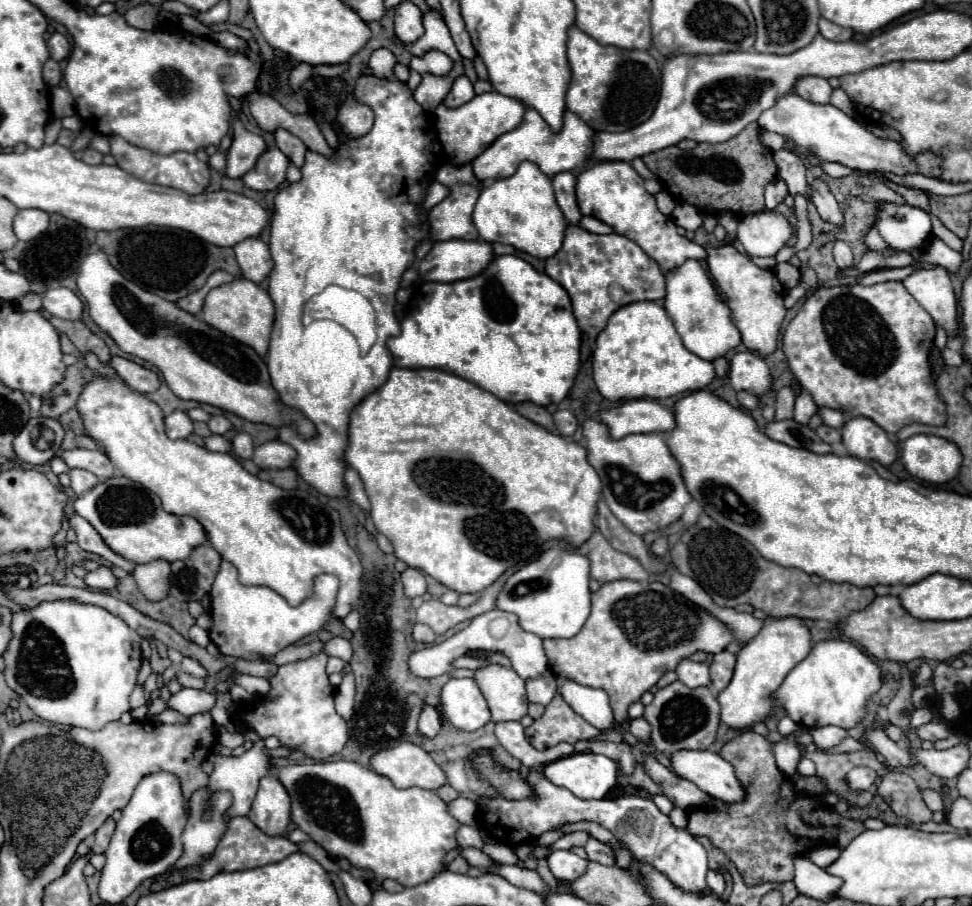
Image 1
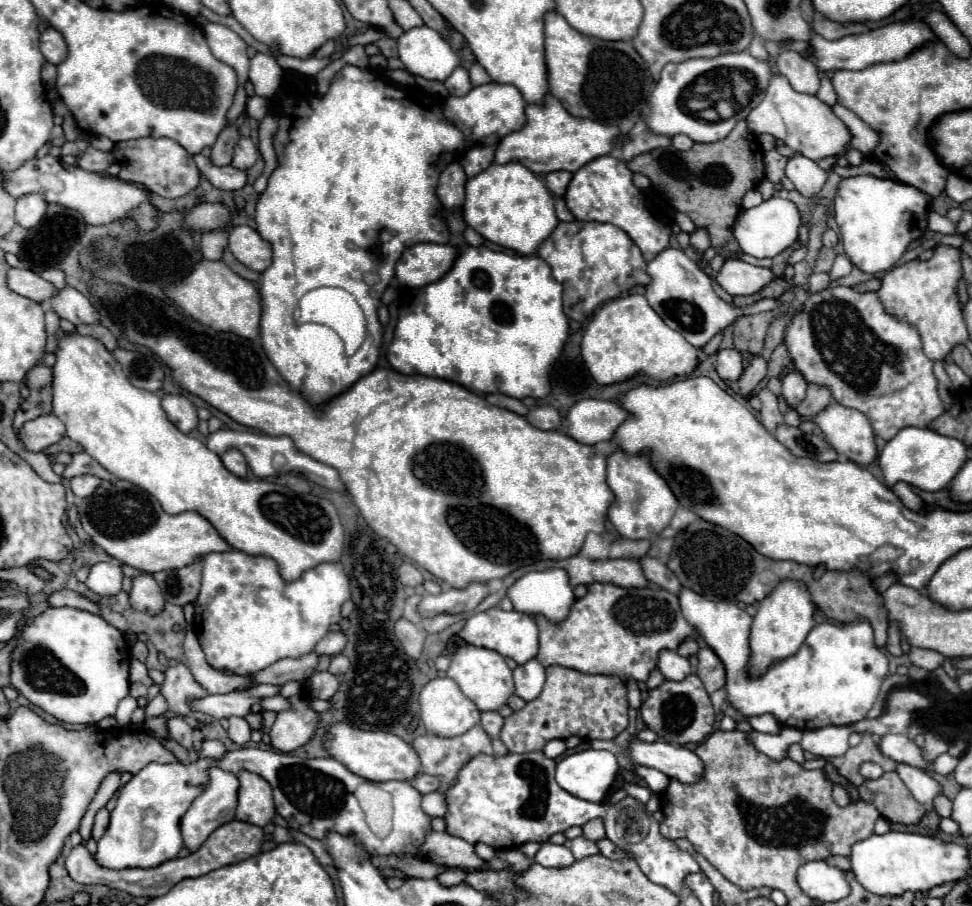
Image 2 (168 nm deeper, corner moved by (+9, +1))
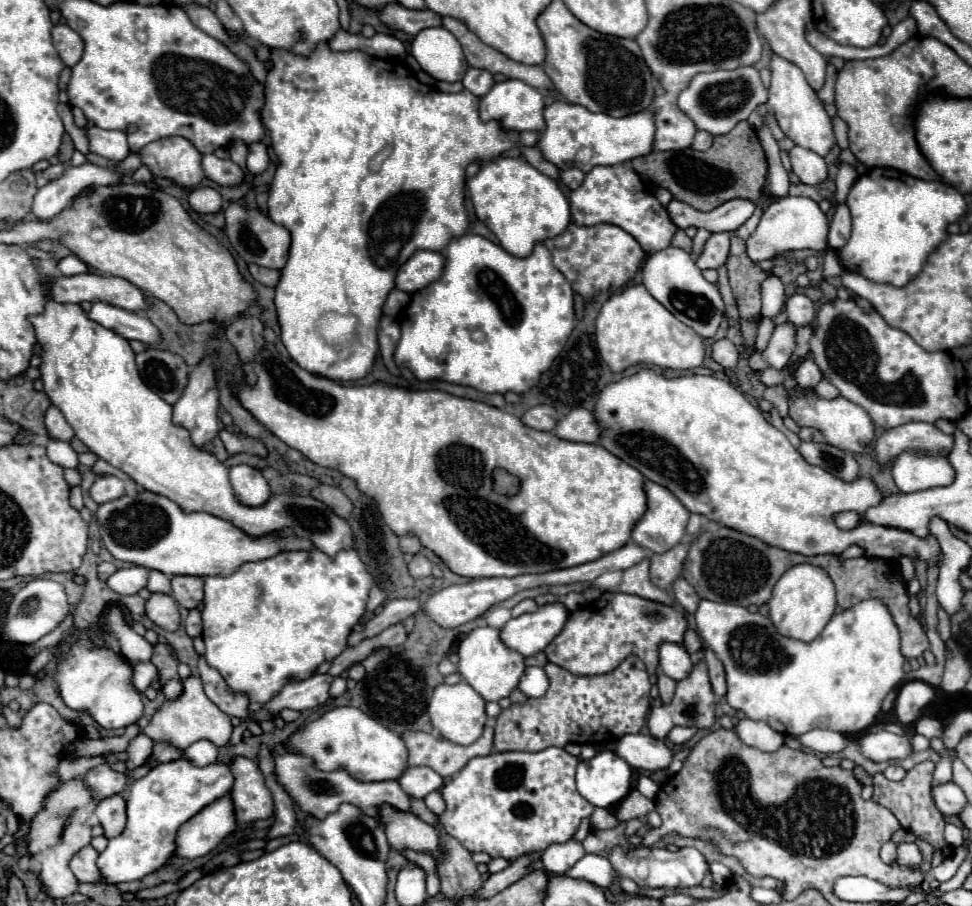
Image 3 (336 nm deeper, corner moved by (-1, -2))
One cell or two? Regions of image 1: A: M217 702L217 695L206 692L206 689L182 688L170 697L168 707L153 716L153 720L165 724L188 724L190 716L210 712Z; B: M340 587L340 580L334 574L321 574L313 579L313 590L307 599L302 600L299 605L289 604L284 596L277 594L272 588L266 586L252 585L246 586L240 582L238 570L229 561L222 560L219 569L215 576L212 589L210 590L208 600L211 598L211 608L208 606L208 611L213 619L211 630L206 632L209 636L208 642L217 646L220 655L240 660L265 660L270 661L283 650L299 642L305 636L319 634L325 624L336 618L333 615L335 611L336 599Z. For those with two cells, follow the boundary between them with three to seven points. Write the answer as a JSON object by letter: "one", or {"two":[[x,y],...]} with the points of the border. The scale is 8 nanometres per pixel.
{"A":{"two":[[167,707],[171,707],[189,716]]},"B":"one"}

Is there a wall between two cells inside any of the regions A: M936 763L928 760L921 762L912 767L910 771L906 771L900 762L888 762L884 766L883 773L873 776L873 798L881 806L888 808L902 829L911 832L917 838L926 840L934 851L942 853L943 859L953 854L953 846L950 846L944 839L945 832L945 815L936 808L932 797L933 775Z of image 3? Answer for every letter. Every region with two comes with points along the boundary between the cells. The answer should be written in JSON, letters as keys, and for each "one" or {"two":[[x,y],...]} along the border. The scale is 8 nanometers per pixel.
{"A":{"two":[[907,771],[899,780],[888,779],[883,773]]}}

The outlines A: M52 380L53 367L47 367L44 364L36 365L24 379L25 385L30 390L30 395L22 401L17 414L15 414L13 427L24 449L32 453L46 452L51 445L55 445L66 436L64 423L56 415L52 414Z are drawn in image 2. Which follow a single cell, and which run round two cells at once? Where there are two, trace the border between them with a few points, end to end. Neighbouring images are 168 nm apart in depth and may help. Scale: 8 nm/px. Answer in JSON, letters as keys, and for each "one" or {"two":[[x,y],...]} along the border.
{"A":{"two":[[51,414],[41,414],[32,418],[16,431]]}}

